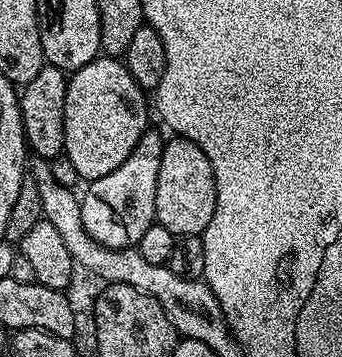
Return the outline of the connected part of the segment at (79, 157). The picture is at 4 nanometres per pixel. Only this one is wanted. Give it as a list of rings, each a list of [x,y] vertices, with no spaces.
[[[100,54],[92,62],[80,66],[69,73],[66,81],[66,97],[64,98],[64,154],[76,166],[79,177],[89,182],[96,178],[104,178],[104,174],[112,174],[128,154],[140,142],[140,138],[148,131],[146,119],[152,116],[148,107],[148,96],[142,87],[132,78],[121,59]]]

